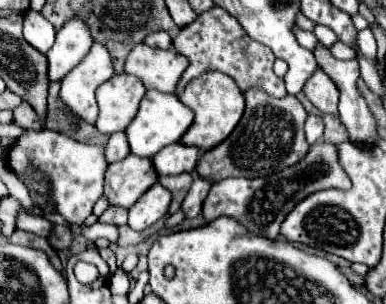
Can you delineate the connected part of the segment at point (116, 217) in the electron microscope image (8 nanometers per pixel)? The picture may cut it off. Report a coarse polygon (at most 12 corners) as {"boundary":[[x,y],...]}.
{"boundary":[[108,207],[98,221],[126,225],[124,207]]}

